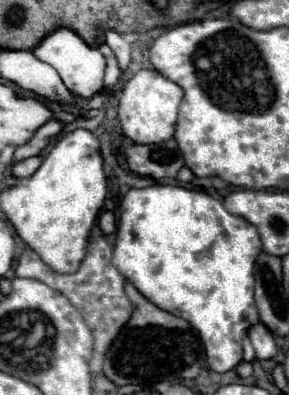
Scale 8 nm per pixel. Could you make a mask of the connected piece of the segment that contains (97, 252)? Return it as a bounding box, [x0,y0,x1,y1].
[16,237,132,375]

